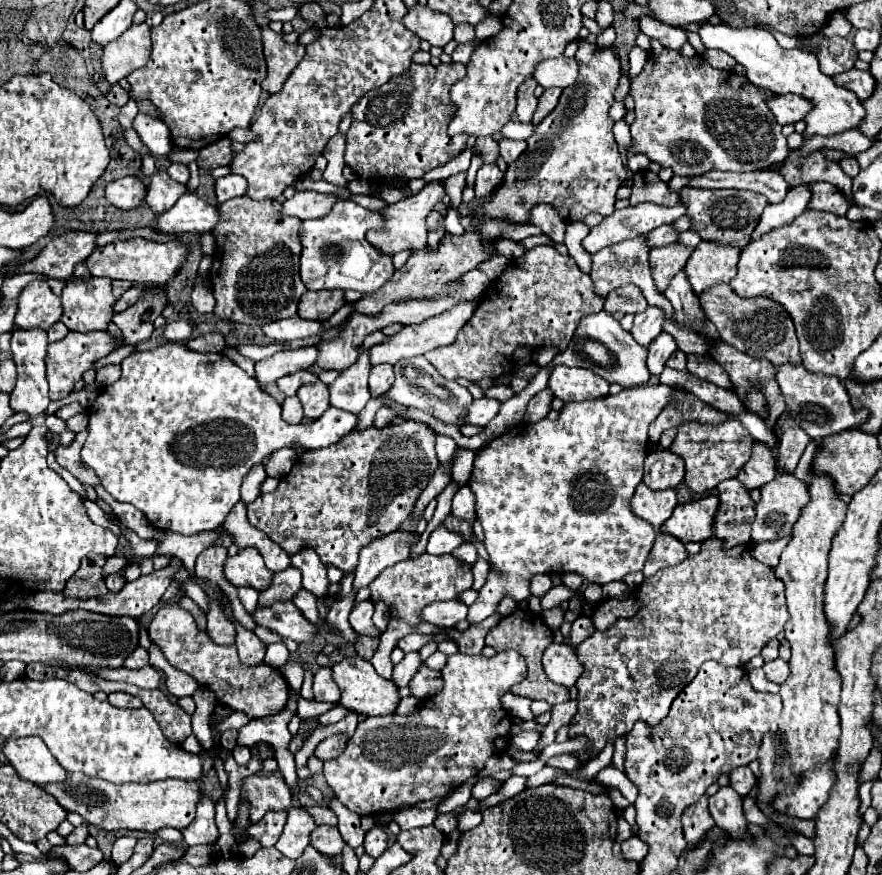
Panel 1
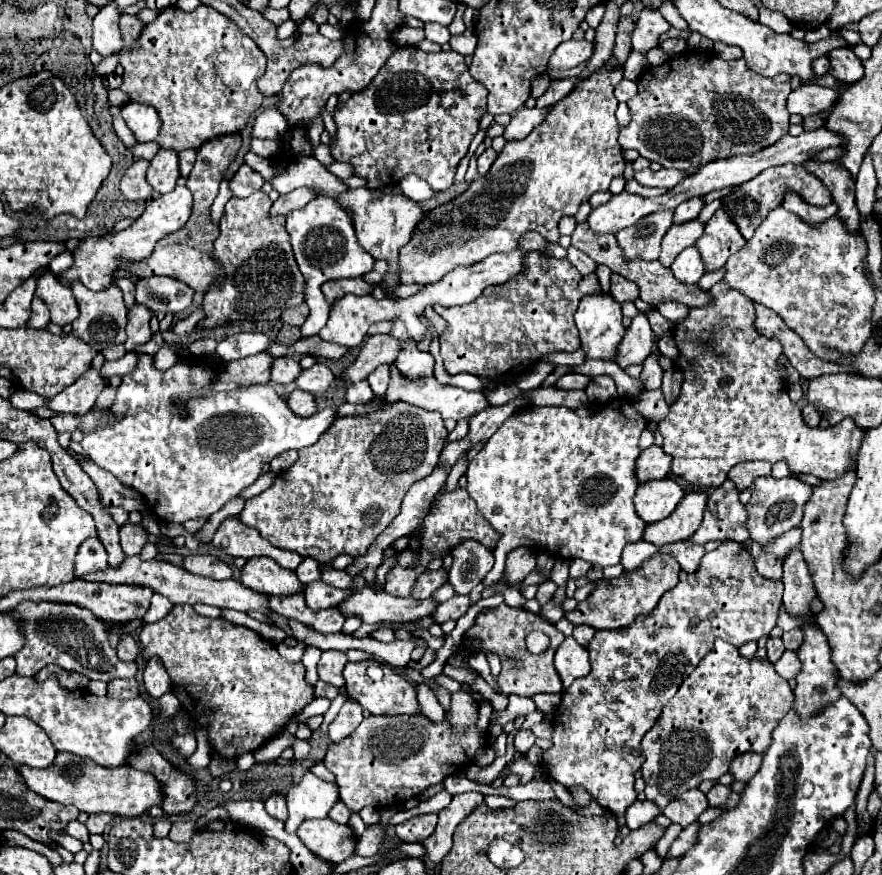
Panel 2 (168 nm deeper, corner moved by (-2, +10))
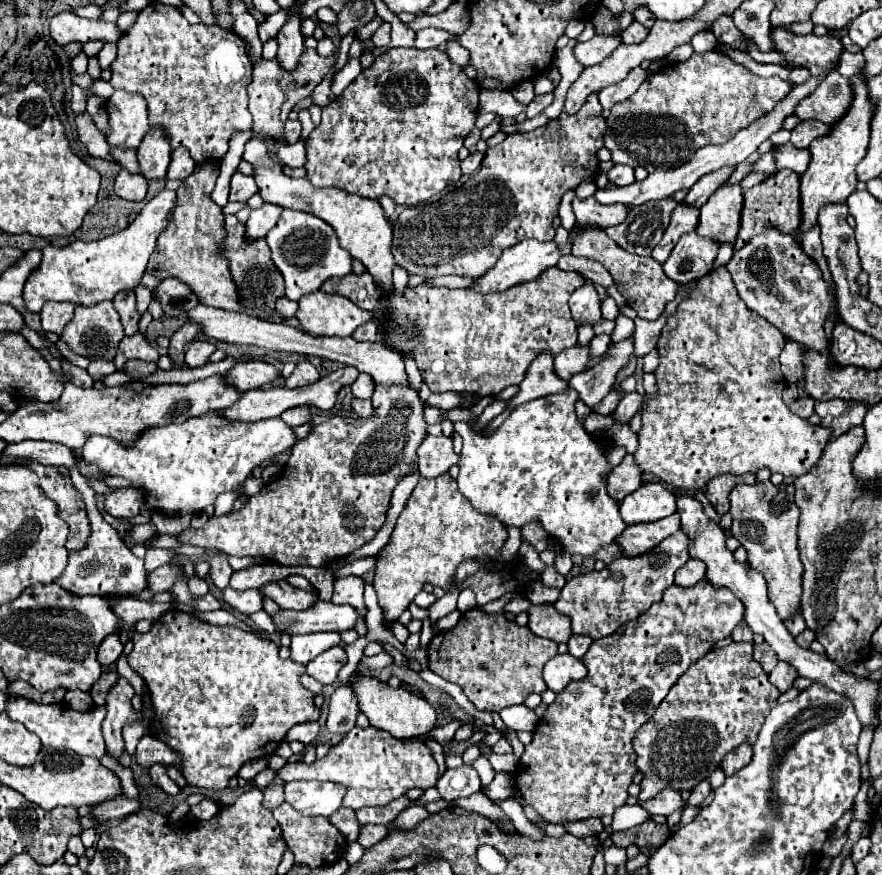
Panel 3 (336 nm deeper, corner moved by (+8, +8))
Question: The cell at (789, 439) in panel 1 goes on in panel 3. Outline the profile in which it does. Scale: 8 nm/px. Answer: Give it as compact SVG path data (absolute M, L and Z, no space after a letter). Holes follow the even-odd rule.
M800 397L790 405L790 411L802 419L808 419L814 413L814 399L812 397Z

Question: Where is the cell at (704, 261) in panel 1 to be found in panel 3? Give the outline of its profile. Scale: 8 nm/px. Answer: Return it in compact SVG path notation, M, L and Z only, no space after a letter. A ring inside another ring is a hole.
M740 185L718 187L700 207L700 223L696 231L704 237L718 237L722 243L736 239L740 229L742 203L744 197Z

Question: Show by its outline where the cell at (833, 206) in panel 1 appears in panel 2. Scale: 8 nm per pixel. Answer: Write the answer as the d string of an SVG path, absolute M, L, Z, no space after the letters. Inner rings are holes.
M784 165L784 167L770 167L768 171L762 171L758 177L734 187L726 197L722 197L722 207L730 215L730 219L736 223L742 237L748 241L754 229L764 221L764 217L780 205L780 197L784 197L784 191L790 185L792 185L792 191L802 195L810 205L828 205L834 201L826 185L816 175L810 175L808 171L804 171L802 165Z

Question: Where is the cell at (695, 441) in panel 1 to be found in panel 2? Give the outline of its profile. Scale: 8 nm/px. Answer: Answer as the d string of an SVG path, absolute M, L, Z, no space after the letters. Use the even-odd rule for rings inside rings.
M722 281L710 291L714 303L690 309L692 315L674 329L674 339L680 349L676 365L684 371L684 385L680 397L670 407L668 417L658 427L664 435L662 449L672 455L672 473L698 487L718 487L726 481L726 475L734 465L756 459L766 459L770 463L784 459L792 473L810 473L820 479L840 479L848 469L854 469L864 429L860 429L850 417L834 427L808 429L798 405L790 401L788 385L780 379L776 367L776 359L782 355L780 343L776 339L764 339L754 331L752 301Z

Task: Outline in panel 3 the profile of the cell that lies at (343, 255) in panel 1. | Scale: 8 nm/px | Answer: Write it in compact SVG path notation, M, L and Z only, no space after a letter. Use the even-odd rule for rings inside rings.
M292 209L282 211L278 223L268 231L266 243L272 251L270 253L272 263L284 277L286 297L290 297L292 301L298 301L306 293L318 291L320 285L330 277L344 277L352 273L352 257L350 253L346 253L346 249L338 245L338 237L334 229L330 229L326 221L310 213L292 211Z

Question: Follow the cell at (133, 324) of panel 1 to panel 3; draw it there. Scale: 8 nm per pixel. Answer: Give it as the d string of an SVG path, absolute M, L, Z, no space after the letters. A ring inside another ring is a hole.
M136 333L134 337L124 337L122 339L122 345L118 349L118 357L114 359L114 363L116 363L116 369L122 371L126 361L130 361L130 359L152 363L152 361L158 361L158 357L160 357L158 351L146 341L146 337Z

